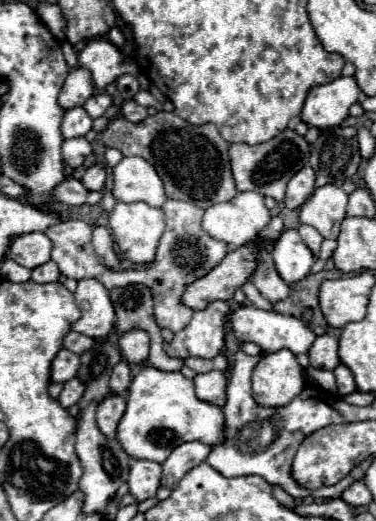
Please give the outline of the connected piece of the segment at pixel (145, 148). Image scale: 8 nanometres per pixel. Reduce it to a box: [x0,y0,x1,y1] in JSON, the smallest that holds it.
[102,110,238,208]

